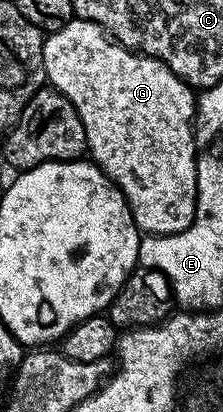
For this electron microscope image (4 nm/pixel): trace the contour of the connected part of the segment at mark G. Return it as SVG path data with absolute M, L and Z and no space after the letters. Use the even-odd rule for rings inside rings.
M73 18L57 32L44 37L44 74L47 83L62 93L78 110L86 130L86 152L120 188L136 227L149 236L173 236L194 222L196 213L196 118L197 93L153 56L131 52L116 43L99 24Z

